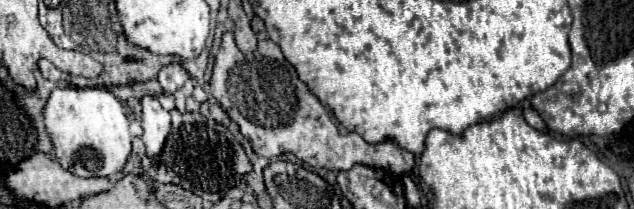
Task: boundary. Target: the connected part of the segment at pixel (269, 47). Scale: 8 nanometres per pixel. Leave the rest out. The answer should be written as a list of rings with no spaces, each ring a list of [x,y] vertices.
[[[258,16],[252,20],[252,30],[258,38],[258,48],[254,52],[258,68],[254,68],[238,50],[232,32],[224,32],[210,78],[210,90],[222,104],[224,112],[238,124],[240,134],[250,140],[252,150],[258,156],[280,156],[292,152],[298,160],[328,170],[350,170],[354,164],[366,164],[388,170],[396,176],[412,172],[414,154],[402,150],[398,144],[368,144],[358,134],[338,134],[330,112],[298,78],[294,66],[284,58],[278,44],[270,40],[264,22]]]

